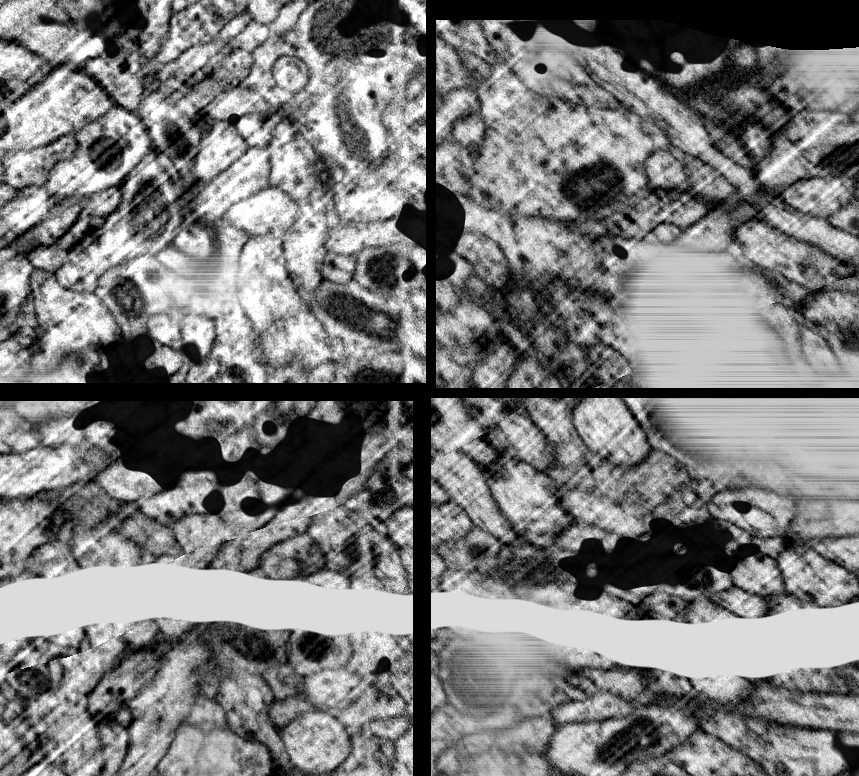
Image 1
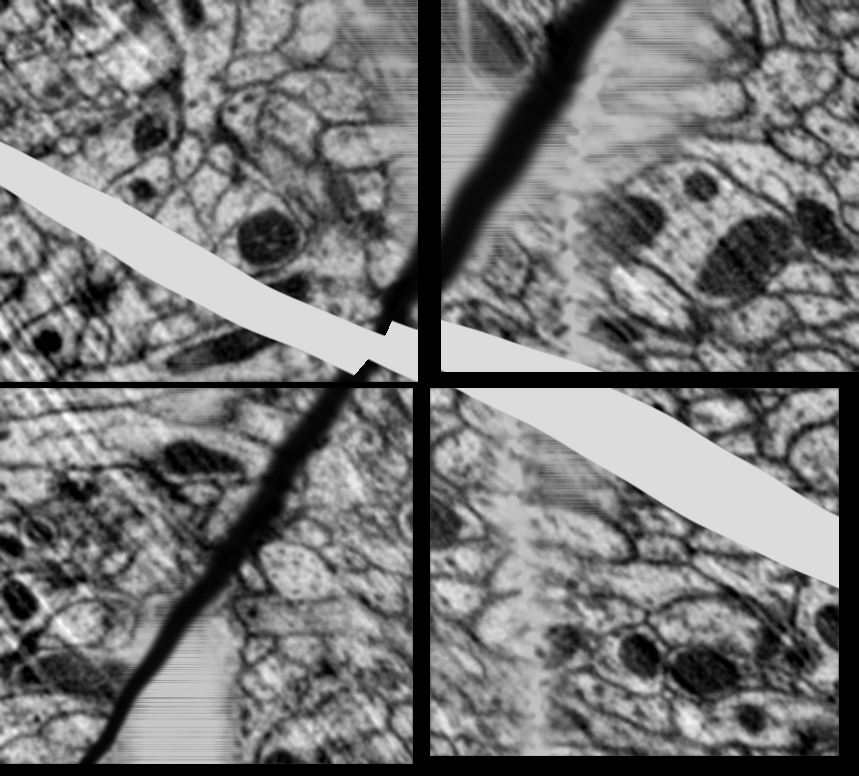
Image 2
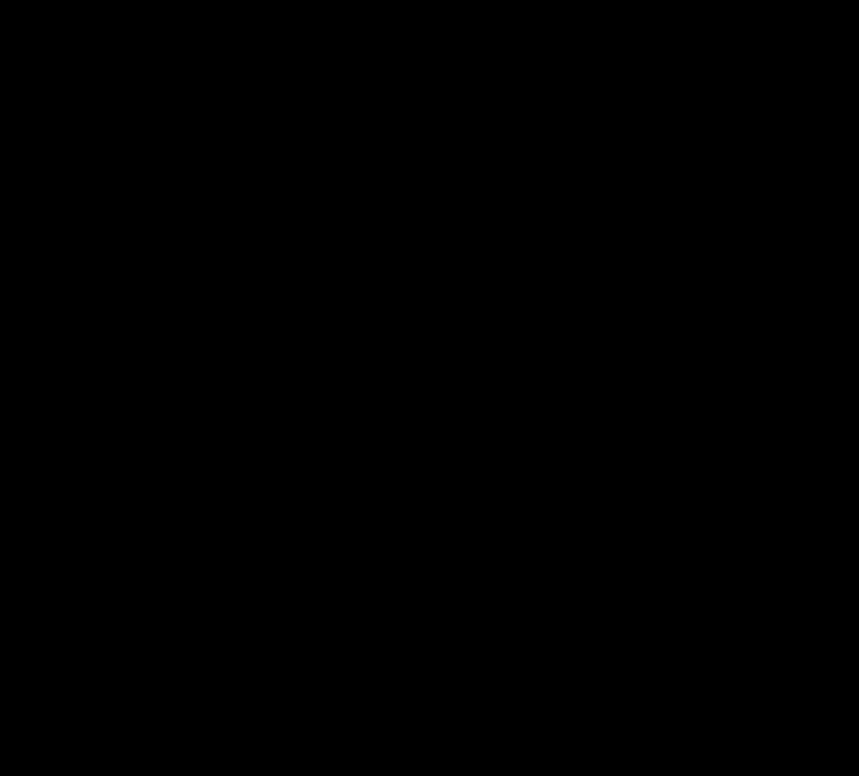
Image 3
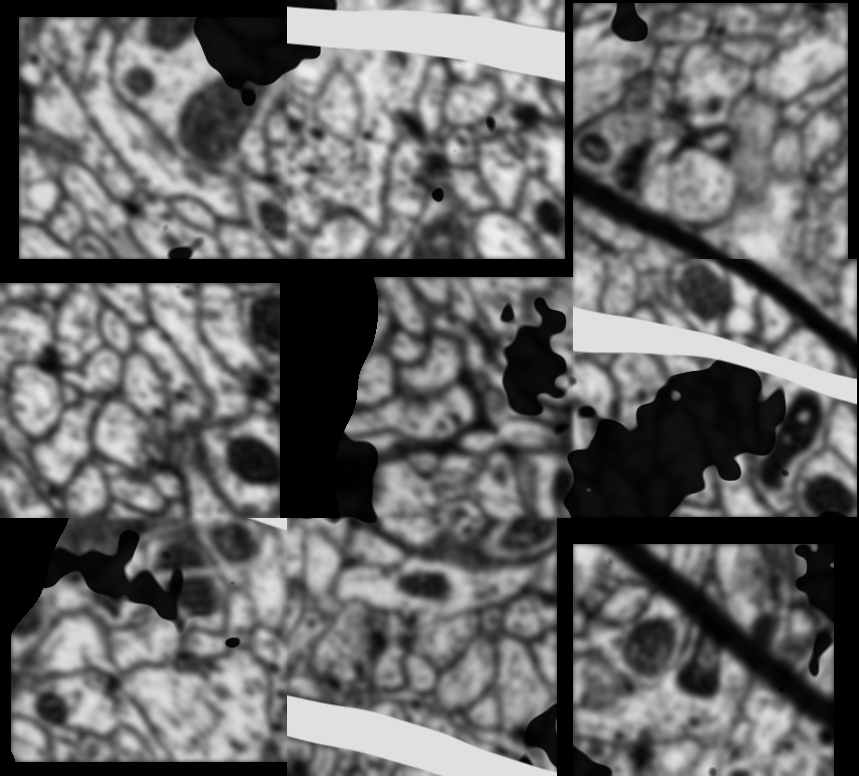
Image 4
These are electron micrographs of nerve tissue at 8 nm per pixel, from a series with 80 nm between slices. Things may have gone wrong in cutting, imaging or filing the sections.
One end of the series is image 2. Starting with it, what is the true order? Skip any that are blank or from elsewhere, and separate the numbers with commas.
2, 4, 1

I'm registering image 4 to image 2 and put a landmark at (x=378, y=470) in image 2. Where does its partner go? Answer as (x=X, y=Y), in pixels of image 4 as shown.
(x=641, y=240)

